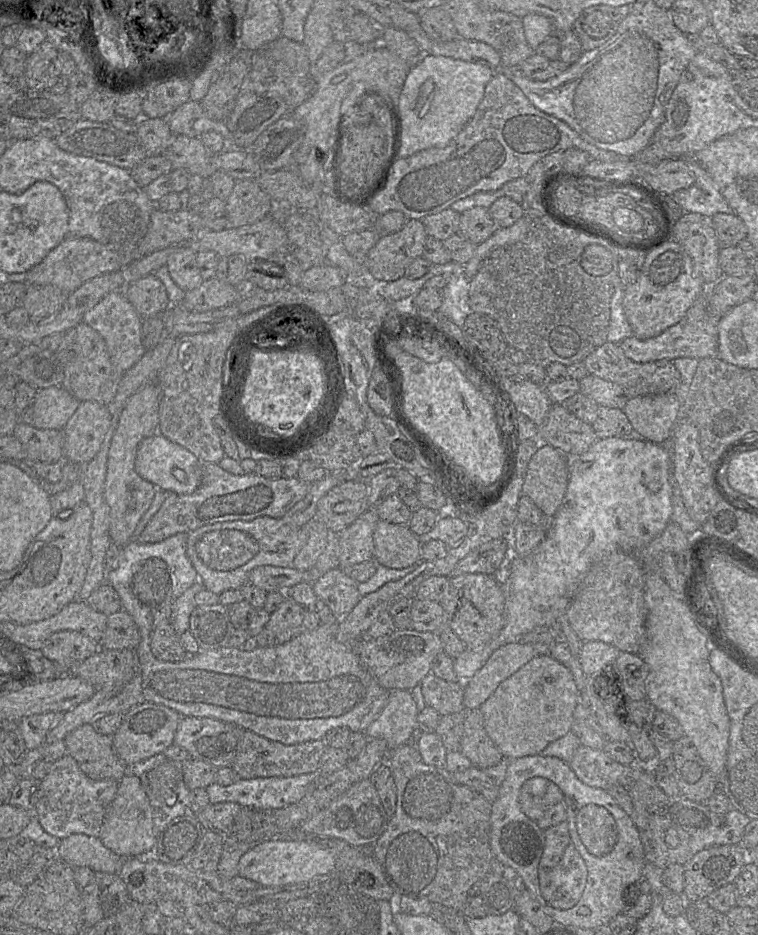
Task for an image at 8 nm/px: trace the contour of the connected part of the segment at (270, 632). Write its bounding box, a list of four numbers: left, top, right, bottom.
[256,599,306,647]

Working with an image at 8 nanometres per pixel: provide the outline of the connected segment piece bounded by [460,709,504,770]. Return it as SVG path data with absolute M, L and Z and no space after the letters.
M480 709L464 710L464 713L460 752L472 762L473 766L483 770L499 764L504 755L488 736Z

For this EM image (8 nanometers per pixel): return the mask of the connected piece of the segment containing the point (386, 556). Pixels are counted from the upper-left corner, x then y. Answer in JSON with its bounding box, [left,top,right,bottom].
[373,520,422,569]

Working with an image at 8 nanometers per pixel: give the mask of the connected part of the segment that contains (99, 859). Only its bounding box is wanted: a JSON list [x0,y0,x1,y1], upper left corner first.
[55,834,124,874]

